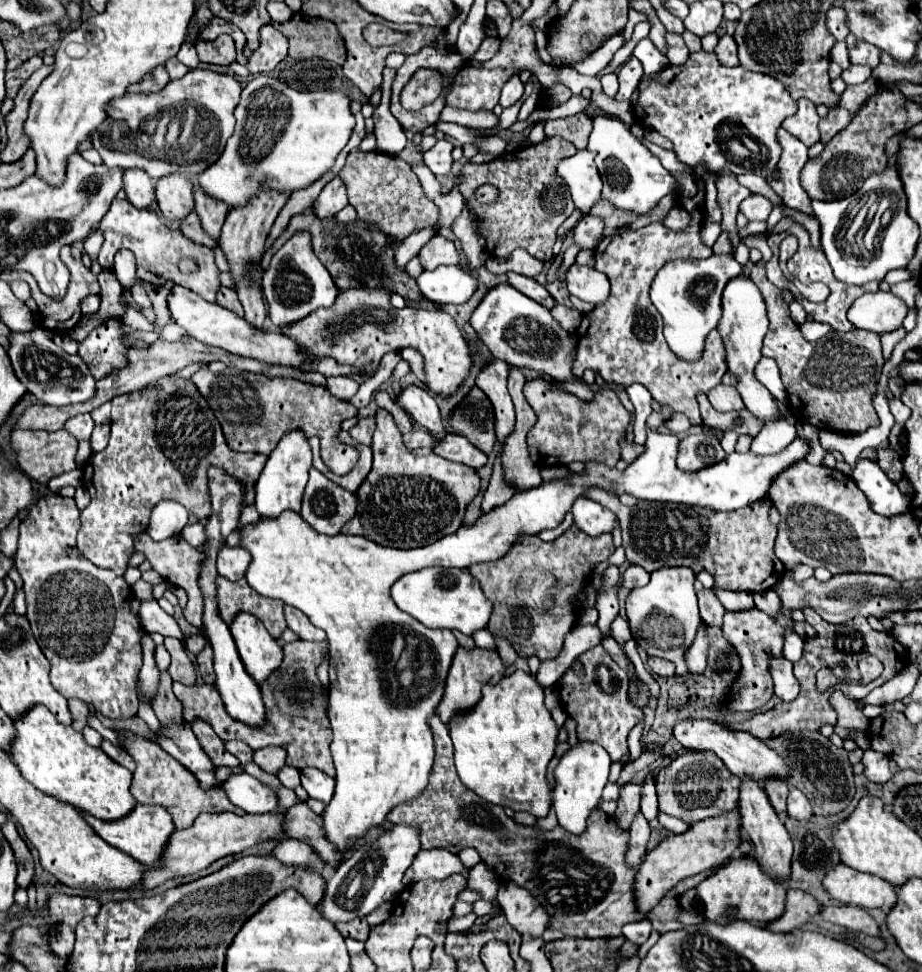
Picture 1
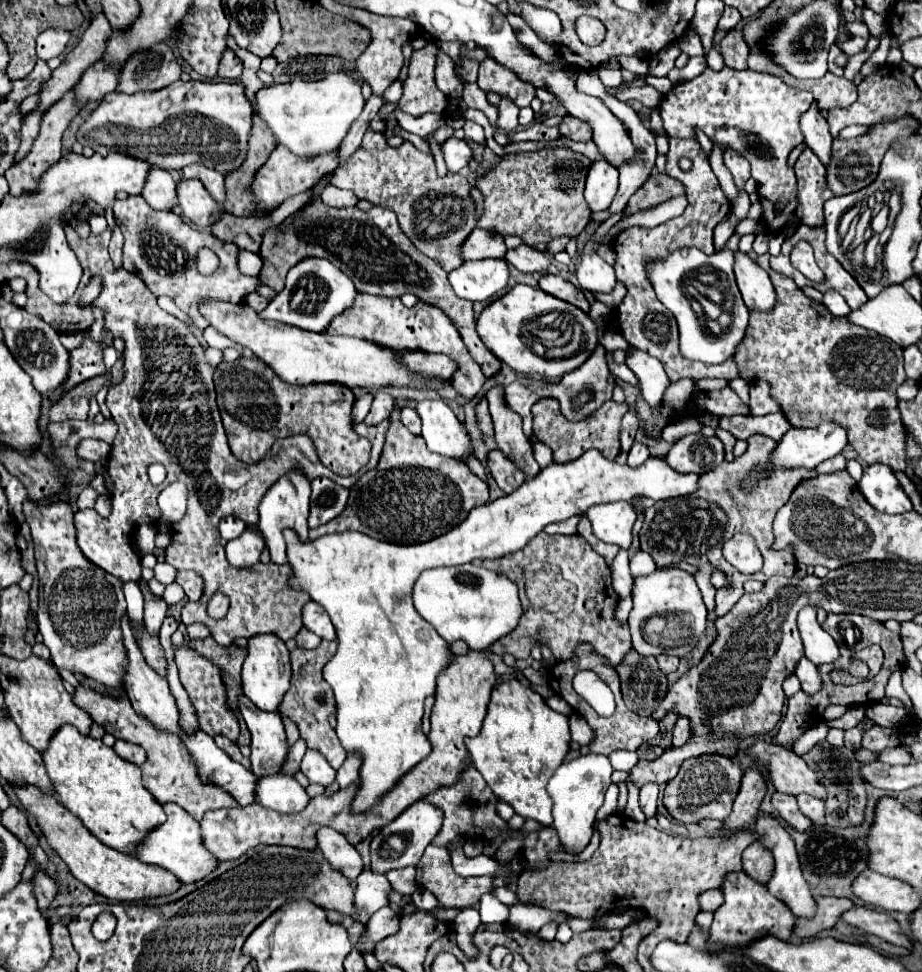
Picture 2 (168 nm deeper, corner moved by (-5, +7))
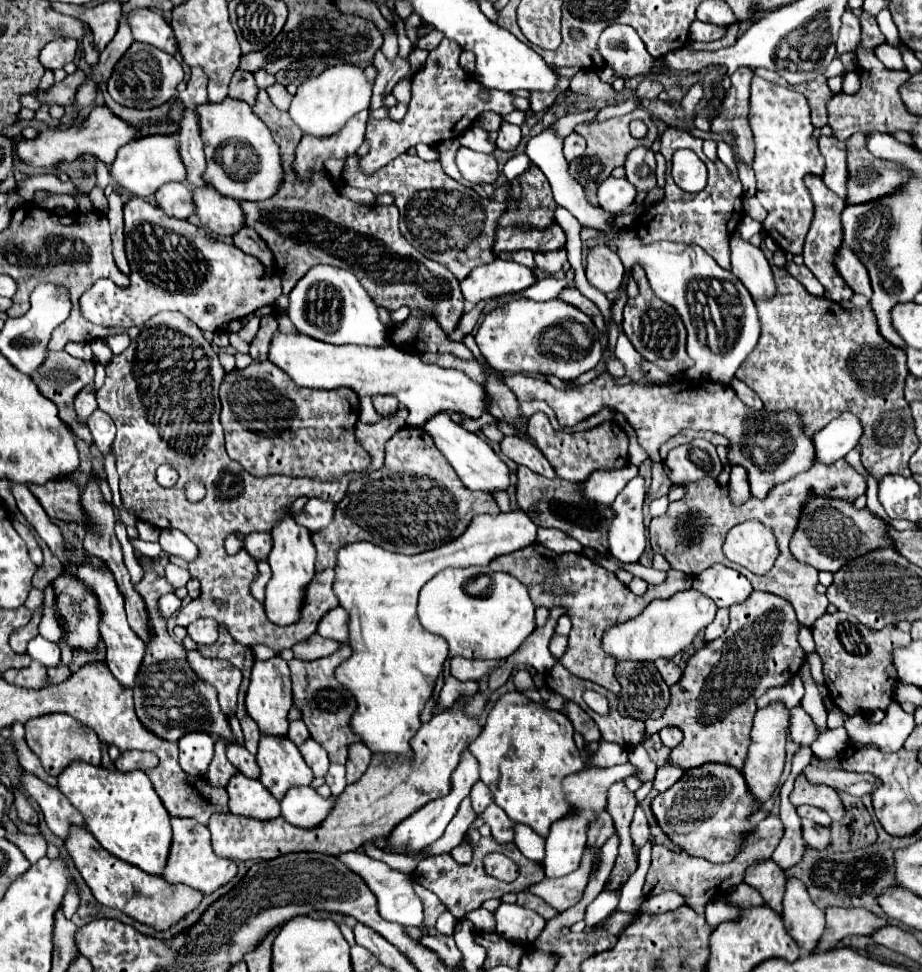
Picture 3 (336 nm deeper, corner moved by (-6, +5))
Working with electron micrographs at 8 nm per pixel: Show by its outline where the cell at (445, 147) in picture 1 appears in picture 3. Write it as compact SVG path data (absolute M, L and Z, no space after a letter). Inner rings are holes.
M460 148L458 154L456 154L456 164L458 164L458 170L462 172L464 180L468 180L470 184L494 184L500 176L500 170L498 170L498 162L494 156L490 154L480 154L480 152L474 152L474 150L468 150L468 148Z

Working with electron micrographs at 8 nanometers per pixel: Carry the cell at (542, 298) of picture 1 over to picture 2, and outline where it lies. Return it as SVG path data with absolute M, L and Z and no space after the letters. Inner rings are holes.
M543 274L543 276L539 278L539 288L541 288L543 292L547 292L547 294L559 298L559 300L565 300L565 302L569 302L569 304L581 308L583 312L589 312L589 302L585 300L583 292L581 292L577 286L573 286L571 282L559 278L559 276Z

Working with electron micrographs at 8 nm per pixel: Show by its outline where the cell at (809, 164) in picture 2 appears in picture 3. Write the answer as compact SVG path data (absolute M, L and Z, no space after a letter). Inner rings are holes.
M808 176L806 178L806 186L810 188L810 194L812 194L812 200L814 200L814 206L816 206L816 214L814 214L814 222L810 226L810 234L806 238L806 244L804 244L804 262L814 272L814 276L822 282L822 286L826 288L824 296L830 298L832 302L840 302L842 298L850 298L854 294L854 290L844 282L844 278L840 276L840 272L834 266L834 258L836 258L838 250L842 248L842 240L844 240L840 214L848 206L848 202L842 200L840 196L832 194L824 186L822 178L810 178Z

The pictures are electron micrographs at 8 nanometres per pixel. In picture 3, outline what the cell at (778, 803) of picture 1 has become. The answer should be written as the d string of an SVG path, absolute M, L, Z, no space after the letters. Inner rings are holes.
M802 820L802 830L804 830L804 840L810 848L814 850L826 850L832 844L830 838L830 828L822 828L818 824L812 824L810 820Z

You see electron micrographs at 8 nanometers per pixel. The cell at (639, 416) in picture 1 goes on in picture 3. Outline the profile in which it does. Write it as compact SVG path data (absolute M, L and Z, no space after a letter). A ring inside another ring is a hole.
M636 476L624 486L612 504L616 518L612 520L608 542L612 556L620 562L638 562L646 550L646 528L642 516L644 490L644 478Z

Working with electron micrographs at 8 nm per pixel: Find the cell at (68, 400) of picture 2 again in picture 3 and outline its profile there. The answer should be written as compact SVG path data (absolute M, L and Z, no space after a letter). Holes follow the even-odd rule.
M88 384L86 388L80 390L80 394L76 396L76 414L82 422L86 422L86 418L98 408L96 404L96 394L94 394L94 384Z

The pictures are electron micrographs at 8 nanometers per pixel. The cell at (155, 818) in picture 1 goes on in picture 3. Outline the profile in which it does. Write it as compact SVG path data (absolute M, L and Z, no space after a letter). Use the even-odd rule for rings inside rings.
M172 818L174 828L174 840L172 840L172 854L168 856L168 866L164 868L164 878L170 884L184 884L190 888L196 888L204 894L212 894L214 890L222 888L226 882L230 882L238 866L234 860L218 858L210 844L210 830L202 826L200 822L192 818Z

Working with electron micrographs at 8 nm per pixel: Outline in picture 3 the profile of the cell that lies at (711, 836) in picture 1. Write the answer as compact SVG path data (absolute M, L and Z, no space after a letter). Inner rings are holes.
M772 702L770 706L762 708L756 712L754 718L754 726L752 726L752 744L750 744L750 752L748 752L748 760L744 764L744 778L748 782L748 788L752 790L754 798L764 804L772 792L778 786L782 768L784 768L784 744L786 744L786 734L788 734L788 718L790 718L790 710L782 704L782 702Z

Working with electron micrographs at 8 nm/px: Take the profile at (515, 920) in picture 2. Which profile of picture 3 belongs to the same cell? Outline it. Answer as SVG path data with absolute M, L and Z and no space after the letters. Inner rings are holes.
M604 890L600 892L600 896L588 906L588 912L586 912L586 926L592 928L596 922L604 920L608 914L612 914L618 906L618 898L620 898L620 890Z

